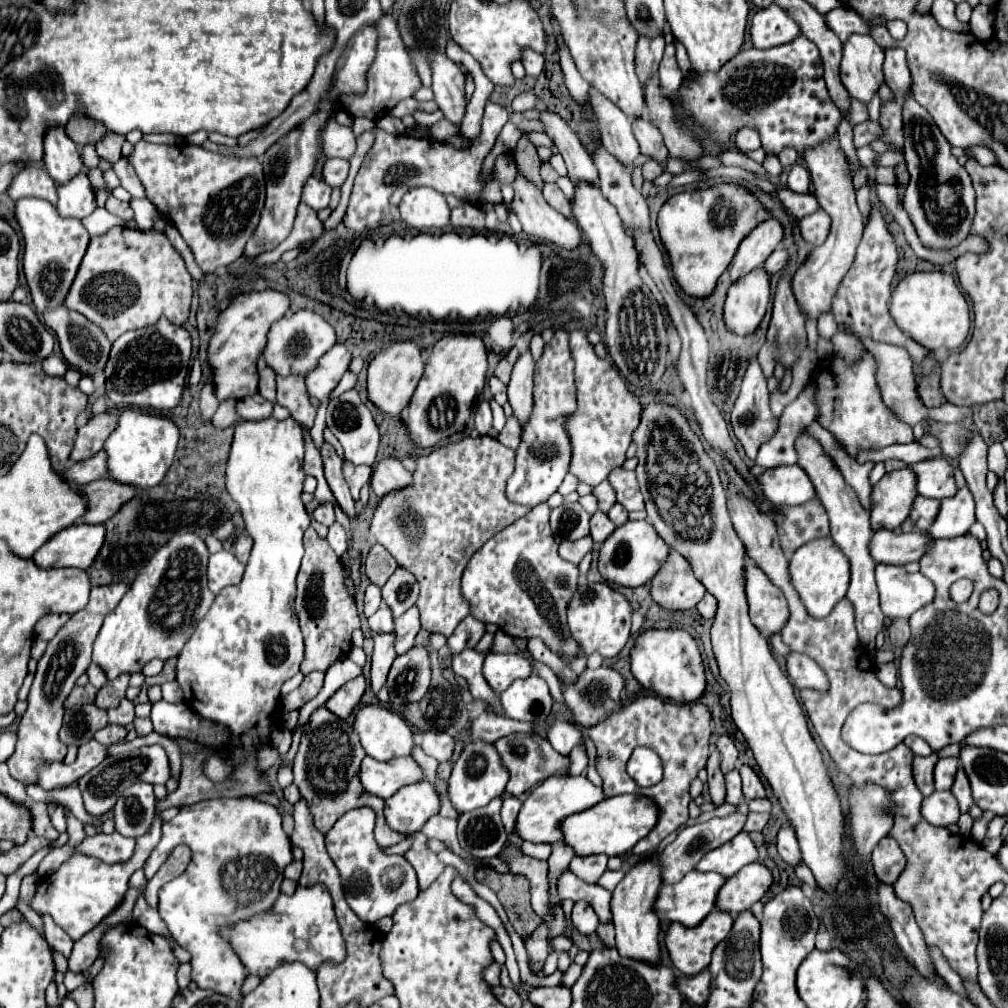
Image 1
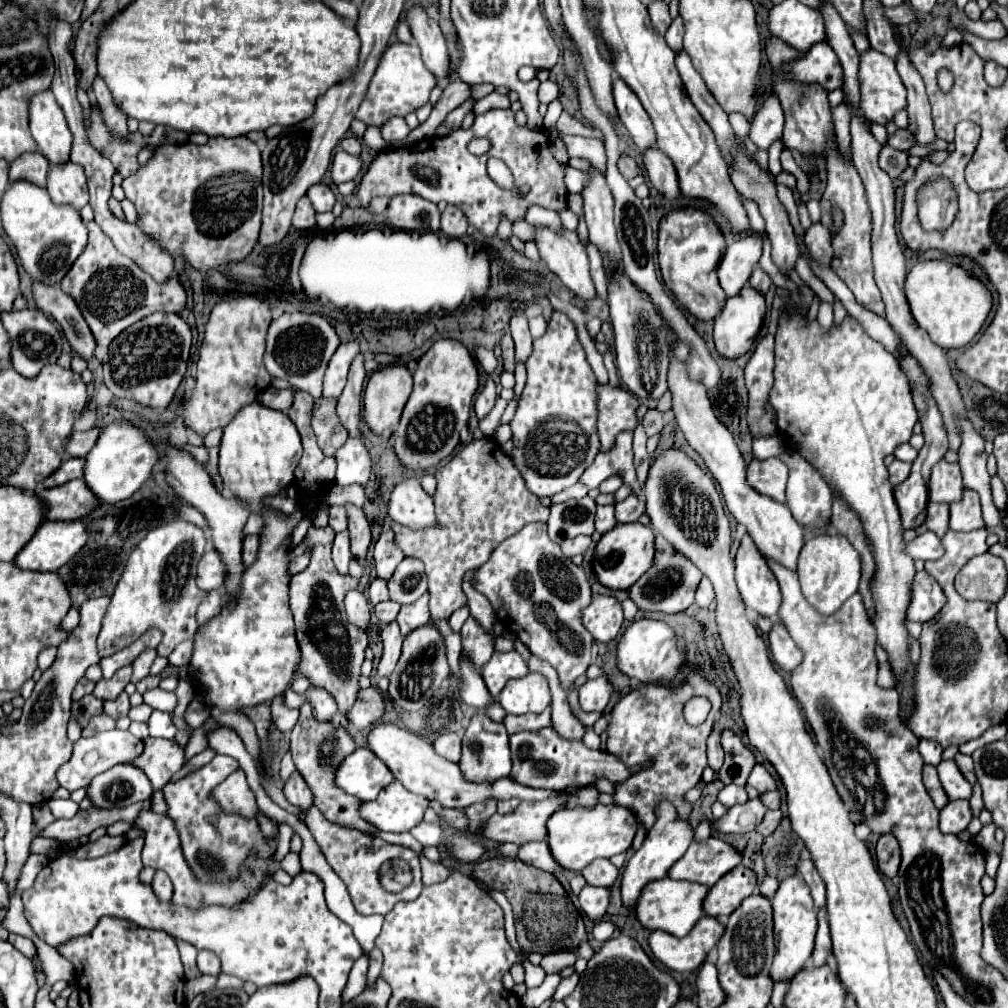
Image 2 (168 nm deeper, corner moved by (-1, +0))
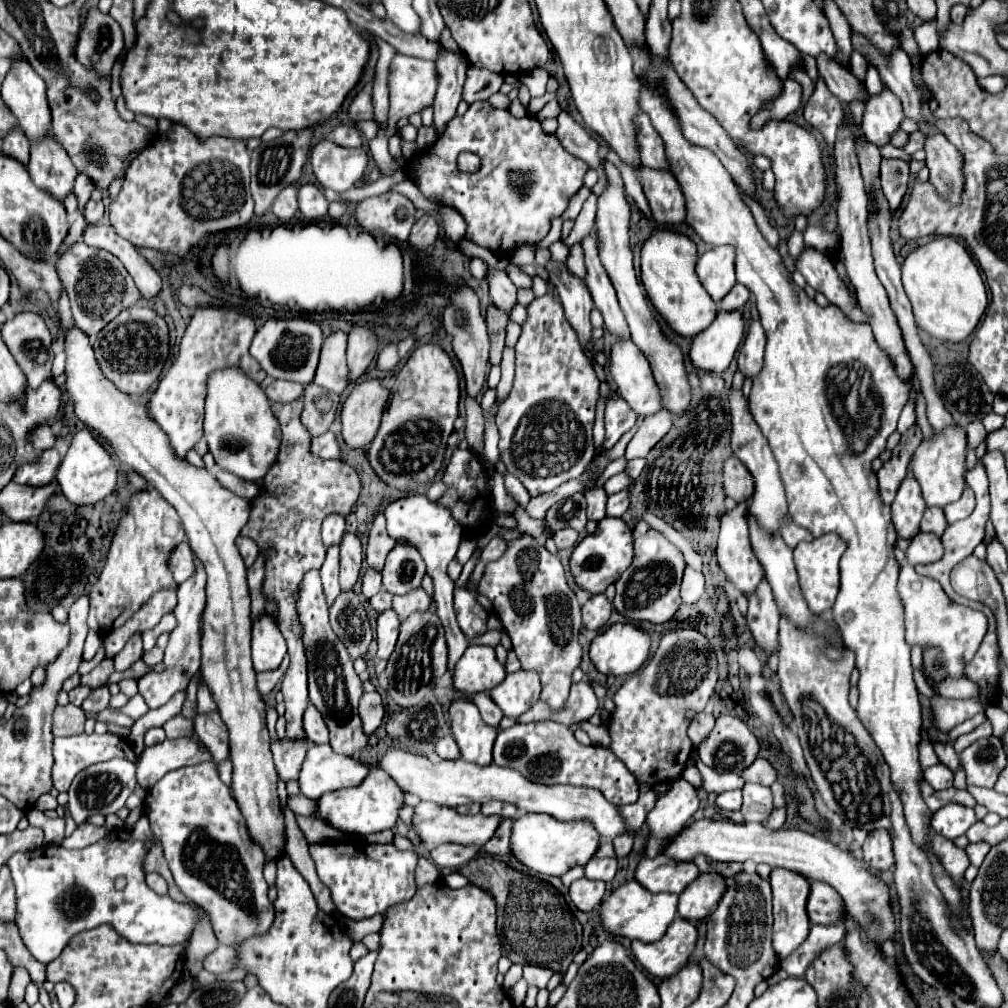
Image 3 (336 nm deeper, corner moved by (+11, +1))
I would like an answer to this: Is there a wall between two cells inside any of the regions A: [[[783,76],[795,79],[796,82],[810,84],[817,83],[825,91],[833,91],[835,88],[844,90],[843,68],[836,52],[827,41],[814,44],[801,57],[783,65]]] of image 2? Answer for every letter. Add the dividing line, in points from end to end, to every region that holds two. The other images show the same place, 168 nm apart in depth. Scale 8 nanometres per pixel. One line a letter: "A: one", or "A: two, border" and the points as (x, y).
A: one

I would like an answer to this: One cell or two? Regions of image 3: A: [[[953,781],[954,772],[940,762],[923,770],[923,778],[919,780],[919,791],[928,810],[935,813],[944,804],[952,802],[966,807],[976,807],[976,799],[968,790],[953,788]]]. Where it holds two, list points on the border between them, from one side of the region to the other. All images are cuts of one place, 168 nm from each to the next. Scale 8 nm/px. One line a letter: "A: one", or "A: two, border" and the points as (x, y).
A: two, border (923, 777), (936, 789), (952, 788)

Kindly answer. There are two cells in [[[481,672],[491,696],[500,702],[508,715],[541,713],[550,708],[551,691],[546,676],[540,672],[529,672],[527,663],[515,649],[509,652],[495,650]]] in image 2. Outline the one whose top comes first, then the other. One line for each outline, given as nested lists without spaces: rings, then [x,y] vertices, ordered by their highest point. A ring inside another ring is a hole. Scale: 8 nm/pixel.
[[[512,649],[509,652],[495,650],[481,672],[491,696],[497,699],[509,680],[522,678],[529,670],[522,656]]]
[[[529,672],[522,678],[509,680],[497,701],[508,715],[541,713],[551,705],[547,678],[540,672]]]

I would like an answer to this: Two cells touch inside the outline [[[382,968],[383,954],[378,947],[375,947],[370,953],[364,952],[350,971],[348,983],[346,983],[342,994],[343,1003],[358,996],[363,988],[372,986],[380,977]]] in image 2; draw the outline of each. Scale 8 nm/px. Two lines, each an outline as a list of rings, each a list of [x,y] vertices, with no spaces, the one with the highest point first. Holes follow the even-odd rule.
[[[378,947],[369,953],[369,969],[367,975],[367,986],[372,986],[380,977],[383,968],[383,954]]]
[[[363,953],[355,964],[353,964],[352,971],[349,974],[348,983],[344,987],[342,994],[343,1003],[346,1003],[360,994],[363,988],[367,987],[367,975],[369,969],[369,953]]]

